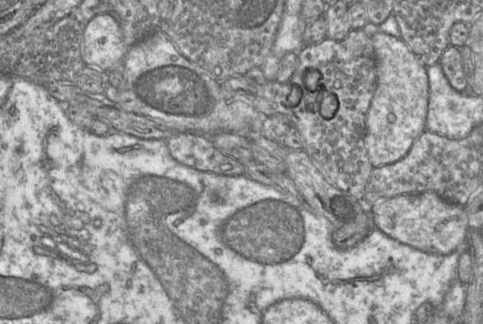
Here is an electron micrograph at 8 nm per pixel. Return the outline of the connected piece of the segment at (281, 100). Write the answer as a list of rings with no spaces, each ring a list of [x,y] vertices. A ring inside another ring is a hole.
[[[362,28],[354,29],[343,40],[325,38],[304,46],[297,55],[296,70],[287,82],[267,81],[258,85],[249,82],[244,75],[236,75],[220,82],[222,93],[226,100],[244,101],[266,117],[286,115],[302,136],[303,150],[326,180],[362,200],[373,170],[365,146],[366,115],[377,87],[377,59],[371,36]],[[310,69],[319,71],[321,75],[314,91],[308,90],[304,84],[304,75]],[[328,93],[335,95],[338,108],[333,117],[324,118],[320,115],[320,103]]]

